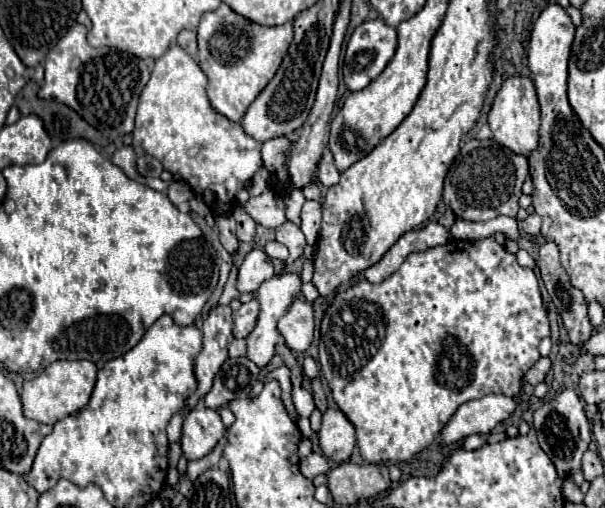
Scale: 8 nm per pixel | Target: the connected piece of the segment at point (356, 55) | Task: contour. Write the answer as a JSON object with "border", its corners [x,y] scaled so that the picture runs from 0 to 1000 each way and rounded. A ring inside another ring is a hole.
{"border":[[[633,37],[597,45],[583,61],[583,69],[574,85],[574,104],[570,104],[570,120],[567,120],[570,167],[580,179],[603,175],[636,136],[636,128],[646,120],[646,112],[653,104],[653,93],[656,93],[656,61],[650,53],[643,53]]]}

